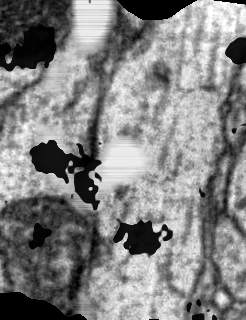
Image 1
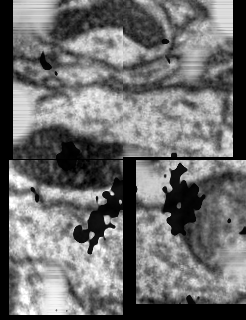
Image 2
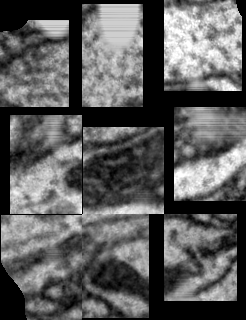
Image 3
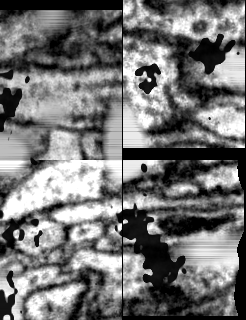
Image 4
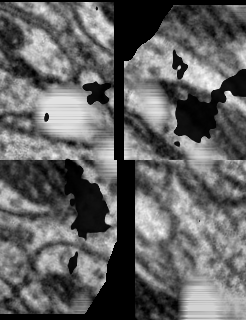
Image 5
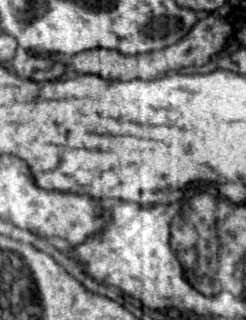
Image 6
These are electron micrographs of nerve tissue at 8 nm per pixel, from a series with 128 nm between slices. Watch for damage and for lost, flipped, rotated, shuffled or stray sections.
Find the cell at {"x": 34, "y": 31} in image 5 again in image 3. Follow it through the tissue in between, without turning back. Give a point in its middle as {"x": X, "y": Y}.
{"x": 175, "y": 257}

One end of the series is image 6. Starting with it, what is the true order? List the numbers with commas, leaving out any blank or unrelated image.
6, 1, 2, 3, 5, 4

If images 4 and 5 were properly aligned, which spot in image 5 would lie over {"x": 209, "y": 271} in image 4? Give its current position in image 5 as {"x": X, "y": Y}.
{"x": 132, "y": 126}

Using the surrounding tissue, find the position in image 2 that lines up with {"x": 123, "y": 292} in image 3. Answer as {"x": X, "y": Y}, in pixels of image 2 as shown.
{"x": 146, "y": 25}

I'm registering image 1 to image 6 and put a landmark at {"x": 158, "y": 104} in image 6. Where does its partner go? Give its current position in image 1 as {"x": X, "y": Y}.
{"x": 184, "y": 204}

